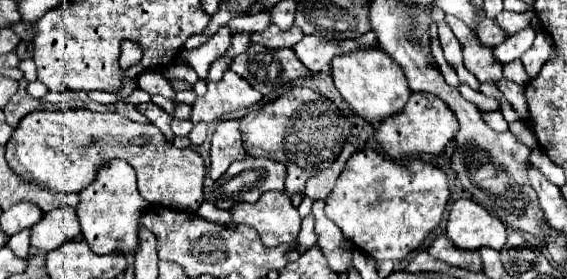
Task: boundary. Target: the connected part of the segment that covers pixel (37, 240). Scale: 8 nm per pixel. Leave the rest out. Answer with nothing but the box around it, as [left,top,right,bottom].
[31,205,81,253]

